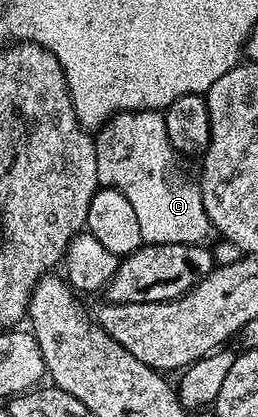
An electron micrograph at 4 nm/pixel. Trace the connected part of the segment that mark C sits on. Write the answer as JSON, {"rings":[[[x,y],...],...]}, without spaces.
{"rings":[[[162,111],[117,112],[94,137],[97,150],[97,178],[103,188],[115,188],[133,206],[138,219],[143,244],[203,244],[213,229],[209,214],[205,214],[205,202],[194,179],[190,180],[179,169],[177,153],[172,148]]]}

